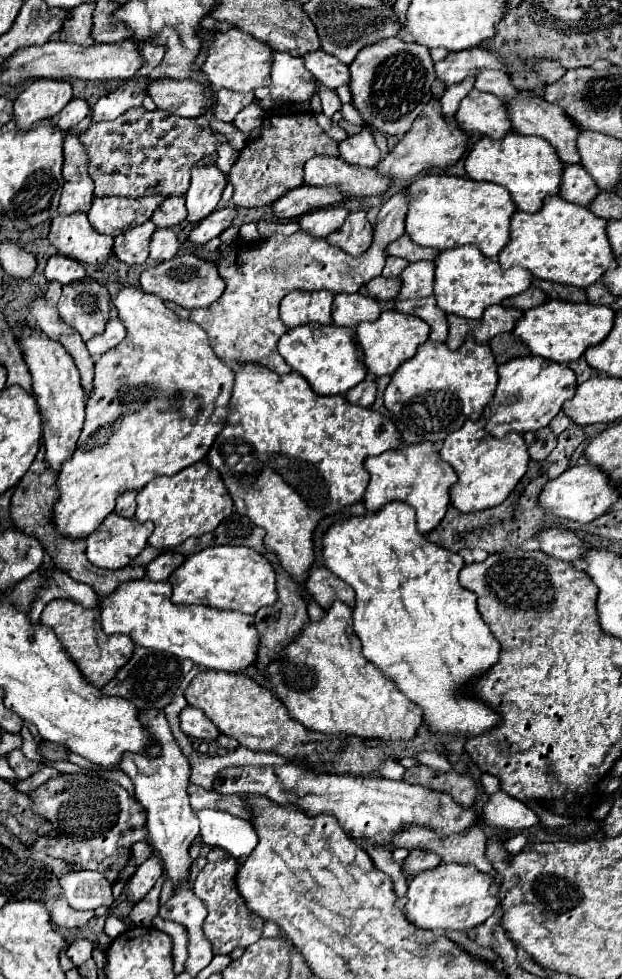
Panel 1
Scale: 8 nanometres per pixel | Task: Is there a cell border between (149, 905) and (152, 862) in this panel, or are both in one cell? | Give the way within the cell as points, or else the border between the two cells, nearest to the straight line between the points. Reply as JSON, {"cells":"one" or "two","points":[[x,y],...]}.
{"cells":"two","points":[[134,904],[141,901],[145,897],[145,895],[147,895],[152,890],[158,879],[161,878],[164,870]]}

